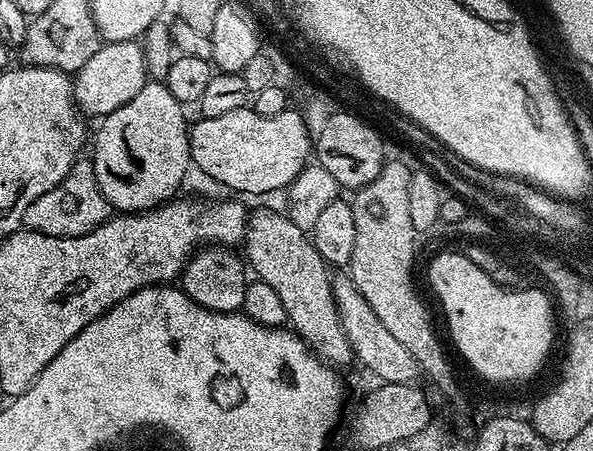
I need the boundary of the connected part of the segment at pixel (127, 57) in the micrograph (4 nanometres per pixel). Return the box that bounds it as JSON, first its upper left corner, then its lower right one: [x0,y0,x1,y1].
[72,40,149,118]

